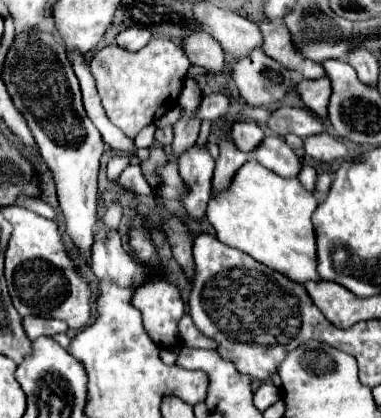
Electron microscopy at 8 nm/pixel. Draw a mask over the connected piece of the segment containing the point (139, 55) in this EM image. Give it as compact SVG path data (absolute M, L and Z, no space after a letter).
M151 39L139 51L127 51L119 45L109 45L97 51L91 61L91 73L97 81L97 91L107 117L127 137L135 137L145 125L155 123L177 105L179 89L189 67L191 63L185 51L169 39Z

